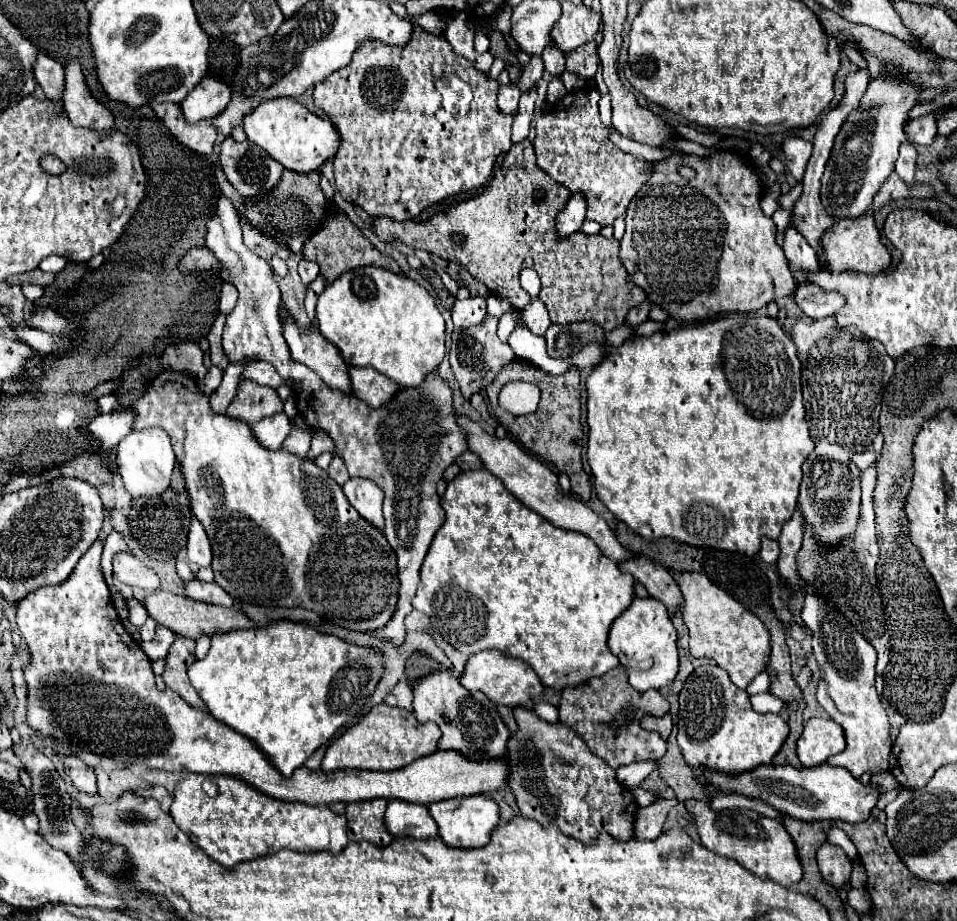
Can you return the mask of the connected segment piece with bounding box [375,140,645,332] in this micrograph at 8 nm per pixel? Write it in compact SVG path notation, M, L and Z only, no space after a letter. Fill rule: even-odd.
M523 140L511 146L503 166L495 172L483 194L467 202L463 200L447 212L435 214L425 224L379 218L375 222L375 234L383 242L397 238L411 248L465 266L475 280L487 284L491 294L509 298L519 308L531 302L531 296L519 286L519 272L523 268L533 268L541 276L539 300L547 306L551 322L593 320L605 332L611 332L625 322L625 316L633 306L645 300L645 290L631 280L621 264L617 240L583 232L569 236L557 234L555 218L569 198L571 192L537 166L533 144ZM453 232L465 234L467 244L453 246L453 242L449 242L449 234Z

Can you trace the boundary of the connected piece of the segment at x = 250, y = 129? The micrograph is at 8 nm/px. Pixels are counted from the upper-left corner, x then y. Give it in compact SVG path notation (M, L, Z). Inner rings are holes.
M275 98L275 100L263 102L253 112L245 114L243 130L247 138L253 144L267 150L271 158L281 162L285 168L301 172L301 174L319 170L321 164L337 152L337 146L341 140L329 120L317 118L293 98Z

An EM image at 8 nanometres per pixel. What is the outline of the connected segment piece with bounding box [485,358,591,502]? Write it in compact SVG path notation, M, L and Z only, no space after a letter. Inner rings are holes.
M515 358L513 362L501 366L497 378L485 388L487 398L495 410L495 416L499 418L499 422L507 428L507 432L527 450L531 450L533 454L537 454L539 458L543 458L545 462L551 462L559 472L565 472L571 478L571 492L587 502L591 496L591 486L587 482L587 474L583 470L583 462L581 462L581 438L583 438L583 430L581 430L581 402L579 402L579 368L571 366L565 374L561 376L553 376L543 372L539 366L529 364L527 360L519 360ZM509 380L527 380L535 386L539 386L541 390L541 402L539 408L529 414L529 416L513 416L509 412L505 412L499 402L497 402L497 394L501 390L501 386Z

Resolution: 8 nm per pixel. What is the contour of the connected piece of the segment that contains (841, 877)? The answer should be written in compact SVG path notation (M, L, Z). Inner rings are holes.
M829 842L827 846L821 846L821 850L817 850L817 862L821 868L821 876L827 884L831 884L837 890L849 884L851 860L839 846L833 846Z

